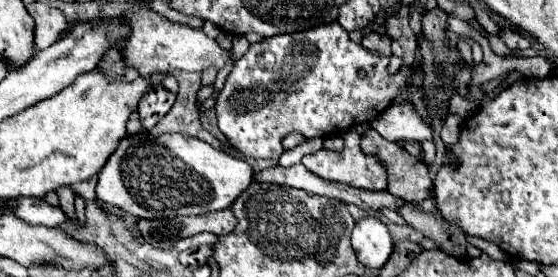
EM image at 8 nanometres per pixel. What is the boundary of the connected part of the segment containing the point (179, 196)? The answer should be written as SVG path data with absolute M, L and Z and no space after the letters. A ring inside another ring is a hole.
M137 133L137 135L127 135L127 137L123 137L123 141L119 141L119 147L111 153L111 157L105 163L105 167L97 175L95 191L97 191L97 199L101 199L101 201L105 201L109 205L115 205L115 207L119 207L119 209L123 209L123 211L127 211L127 213L131 213L135 217L141 217L141 219L163 219L163 217L177 217L177 215L203 215L207 211L227 209L239 197L239 193L249 187L251 177L253 177L253 169L251 169L251 165L247 161L237 159L237 157L233 157L229 153L219 151L219 149L213 149L211 145L207 145L207 143L203 143L203 141L195 139L195 137L185 137L185 135L179 135L179 133L153 137L151 133Z

